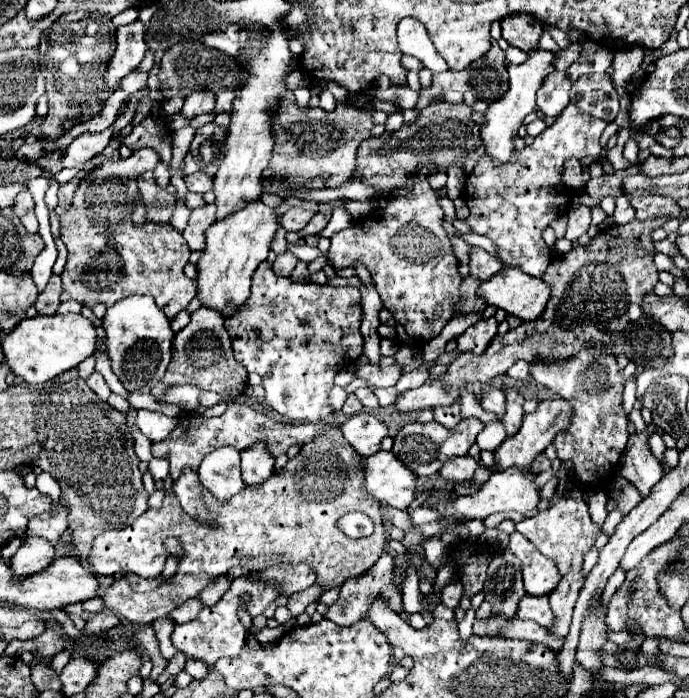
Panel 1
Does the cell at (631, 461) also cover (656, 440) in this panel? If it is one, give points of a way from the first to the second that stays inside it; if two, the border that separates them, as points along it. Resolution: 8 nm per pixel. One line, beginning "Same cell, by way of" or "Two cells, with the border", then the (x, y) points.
Two cells, with the border (654, 433), (649, 438), (649, 446), (653, 455), (660, 461), (664, 473)

